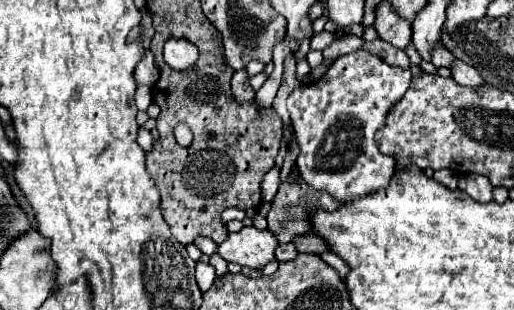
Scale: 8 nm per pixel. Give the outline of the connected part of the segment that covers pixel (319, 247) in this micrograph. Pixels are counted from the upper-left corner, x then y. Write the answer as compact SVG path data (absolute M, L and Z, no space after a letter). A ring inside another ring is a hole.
M307 233L303 237L297 237L293 243L297 247L297 253L323 253L323 251L329 251L325 241L321 237L317 237L315 233Z

